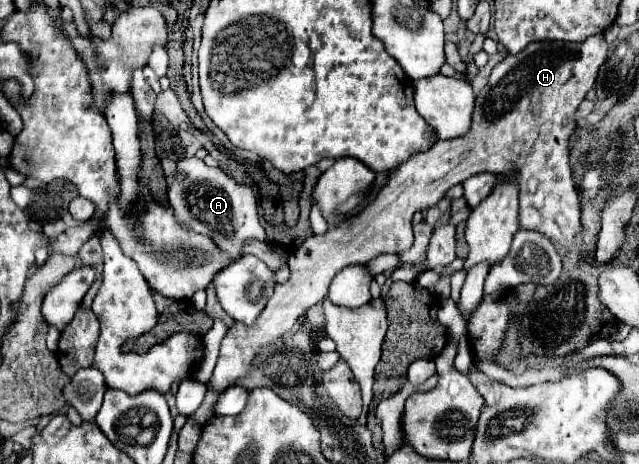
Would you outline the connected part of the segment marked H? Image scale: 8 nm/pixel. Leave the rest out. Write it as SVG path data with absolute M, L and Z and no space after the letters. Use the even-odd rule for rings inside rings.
M603 35L581 43L533 41L523 51L507 55L495 65L489 83L477 95L473 129L465 137L437 141L433 149L413 155L405 167L397 169L377 193L377 197L349 223L329 229L325 235L311 235L289 257L291 279L275 285L275 293L259 319L247 327L235 323L221 341L217 365L207 387L219 399L235 381L249 375L257 351L289 333L307 309L327 297L331 279L345 267L369 263L383 253L403 253L413 245L411 217L439 203L457 183L475 173L503 173L519 187L521 229L541 231L547 239L565 249L583 235L581 199L573 183L569 165L569 139L577 127L575 113L579 103L597 79L597 71L607 57Z

